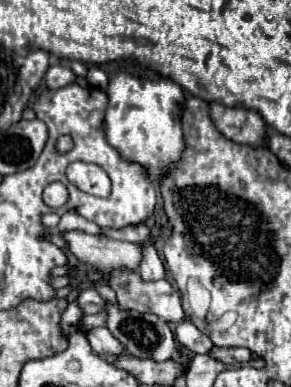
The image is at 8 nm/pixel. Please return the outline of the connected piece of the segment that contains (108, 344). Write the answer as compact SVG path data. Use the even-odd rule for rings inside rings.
M106 325L102 327L94 327L90 331L84 331L92 351L96 355L106 355L106 357L112 357L112 355L120 355L124 351L124 347L120 345L120 341L108 331Z

